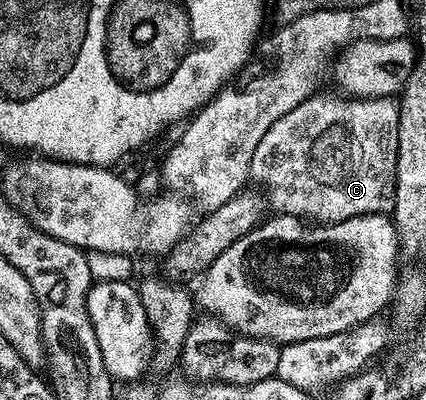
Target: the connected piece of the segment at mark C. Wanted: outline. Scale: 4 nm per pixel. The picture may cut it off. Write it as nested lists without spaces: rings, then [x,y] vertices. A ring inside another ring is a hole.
[[[314,94],[306,102],[302,102],[298,106],[294,106],[294,110],[290,110],[290,114],[282,114],[282,118],[278,118],[278,122],[274,122],[274,126],[267,130],[262,140],[258,143],[257,150],[254,151],[251,179],[253,181],[261,180],[264,184],[269,184],[267,200],[271,207],[277,213],[285,216],[299,216],[308,222],[319,222],[321,224],[337,224],[351,216],[369,216],[375,212],[388,214],[393,211],[393,196],[395,194],[396,174],[397,174],[397,126],[395,124],[396,110],[395,107],[388,106],[387,101],[377,100],[358,100],[355,98],[345,98],[337,96],[320,96]]]

